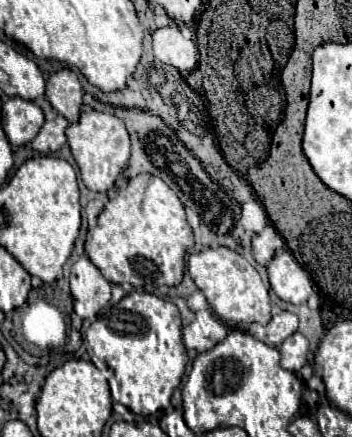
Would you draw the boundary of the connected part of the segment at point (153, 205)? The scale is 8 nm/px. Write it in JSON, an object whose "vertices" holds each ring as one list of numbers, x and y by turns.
{"vertices":[[139,174,129,180,125,190,119,190,99,214,99,226,93,230,87,256,113,284,145,284,143,274,131,272,131,258,143,256,155,262,155,284,177,286,183,280,185,252,193,246,193,230,185,218,185,210,177,194,153,174]]}

